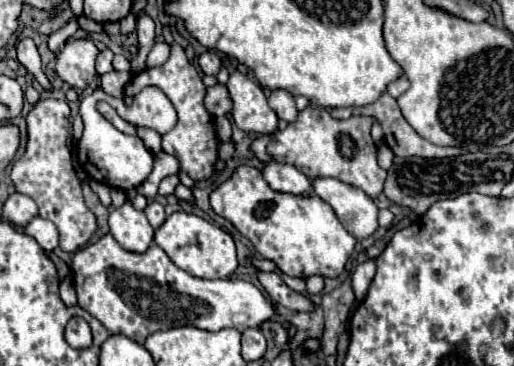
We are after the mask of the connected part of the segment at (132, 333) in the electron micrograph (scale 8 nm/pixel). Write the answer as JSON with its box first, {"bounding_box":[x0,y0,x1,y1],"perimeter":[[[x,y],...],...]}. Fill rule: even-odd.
{"bounding_box":[71,234,275,344],"perimeter":[[[105,234],[97,244],[77,250],[73,254],[71,272],[79,306],[97,318],[111,334],[123,334],[137,344],[143,344],[145,338],[157,330],[175,326],[197,326],[211,332],[235,328],[243,332],[275,316],[275,306],[269,304],[251,282],[241,278],[195,278],[177,268],[157,244],[151,244],[143,254],[127,252],[111,234]]]}

